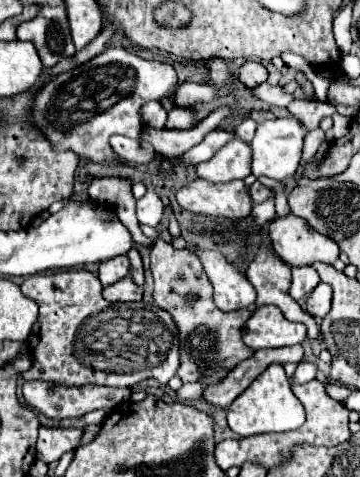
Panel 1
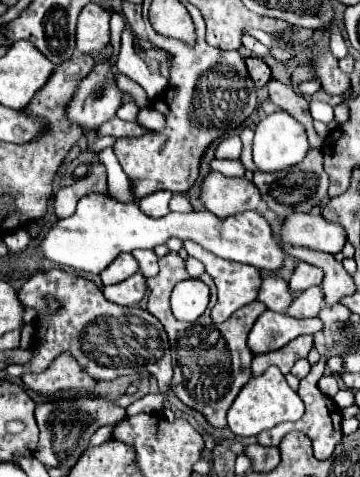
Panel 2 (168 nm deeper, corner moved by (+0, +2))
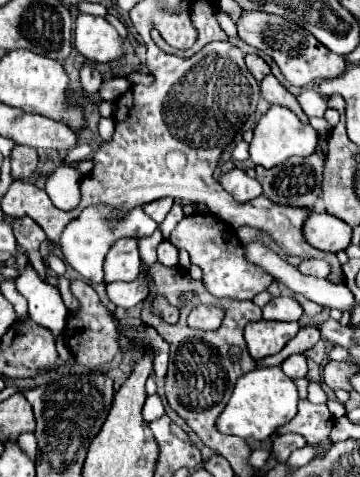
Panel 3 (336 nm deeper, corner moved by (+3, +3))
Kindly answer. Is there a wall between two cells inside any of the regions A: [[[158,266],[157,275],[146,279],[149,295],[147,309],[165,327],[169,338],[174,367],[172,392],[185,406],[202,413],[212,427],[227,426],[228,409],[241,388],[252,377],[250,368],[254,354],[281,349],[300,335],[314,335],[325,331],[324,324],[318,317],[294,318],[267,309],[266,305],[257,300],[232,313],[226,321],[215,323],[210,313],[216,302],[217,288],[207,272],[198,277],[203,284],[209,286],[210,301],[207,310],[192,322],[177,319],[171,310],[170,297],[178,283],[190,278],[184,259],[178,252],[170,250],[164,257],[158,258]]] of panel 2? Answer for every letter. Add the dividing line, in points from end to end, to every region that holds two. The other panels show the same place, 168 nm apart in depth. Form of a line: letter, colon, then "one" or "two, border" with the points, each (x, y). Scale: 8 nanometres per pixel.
A: two, border (266, 308), (256, 318), (248, 332), (246, 342), (253, 354)

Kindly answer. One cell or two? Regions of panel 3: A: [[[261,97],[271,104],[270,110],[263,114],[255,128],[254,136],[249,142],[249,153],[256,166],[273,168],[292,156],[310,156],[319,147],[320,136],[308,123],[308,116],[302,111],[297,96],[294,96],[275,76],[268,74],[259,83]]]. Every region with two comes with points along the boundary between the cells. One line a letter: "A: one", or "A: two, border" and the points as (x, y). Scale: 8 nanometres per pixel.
A: two, border (271, 105), (281, 104), (288, 107), (307, 123)

